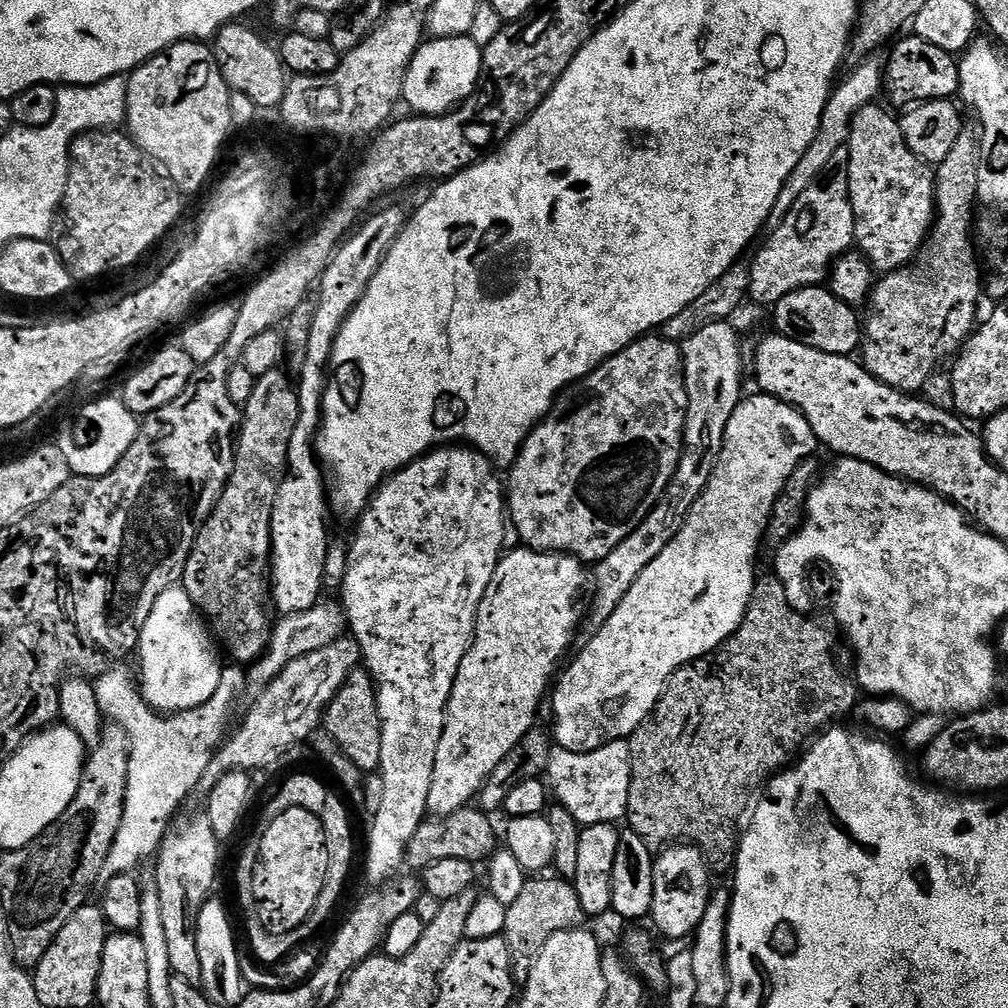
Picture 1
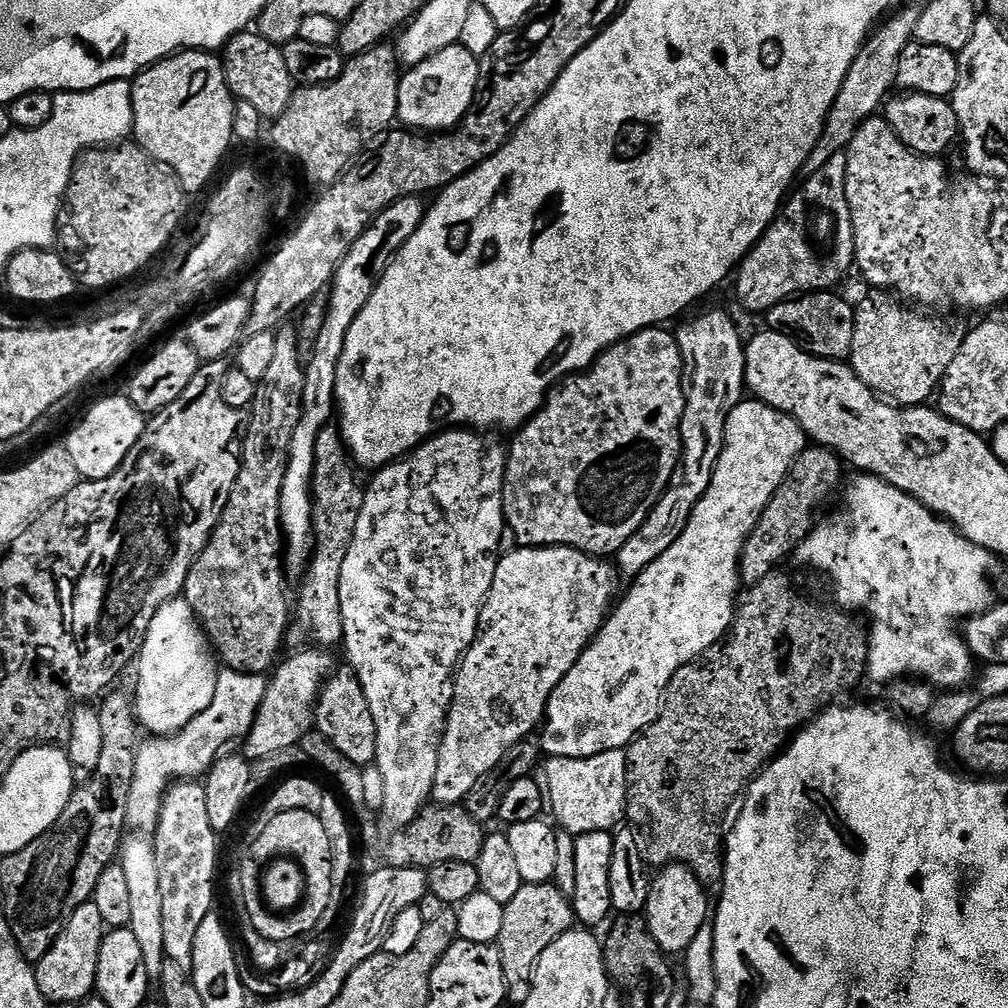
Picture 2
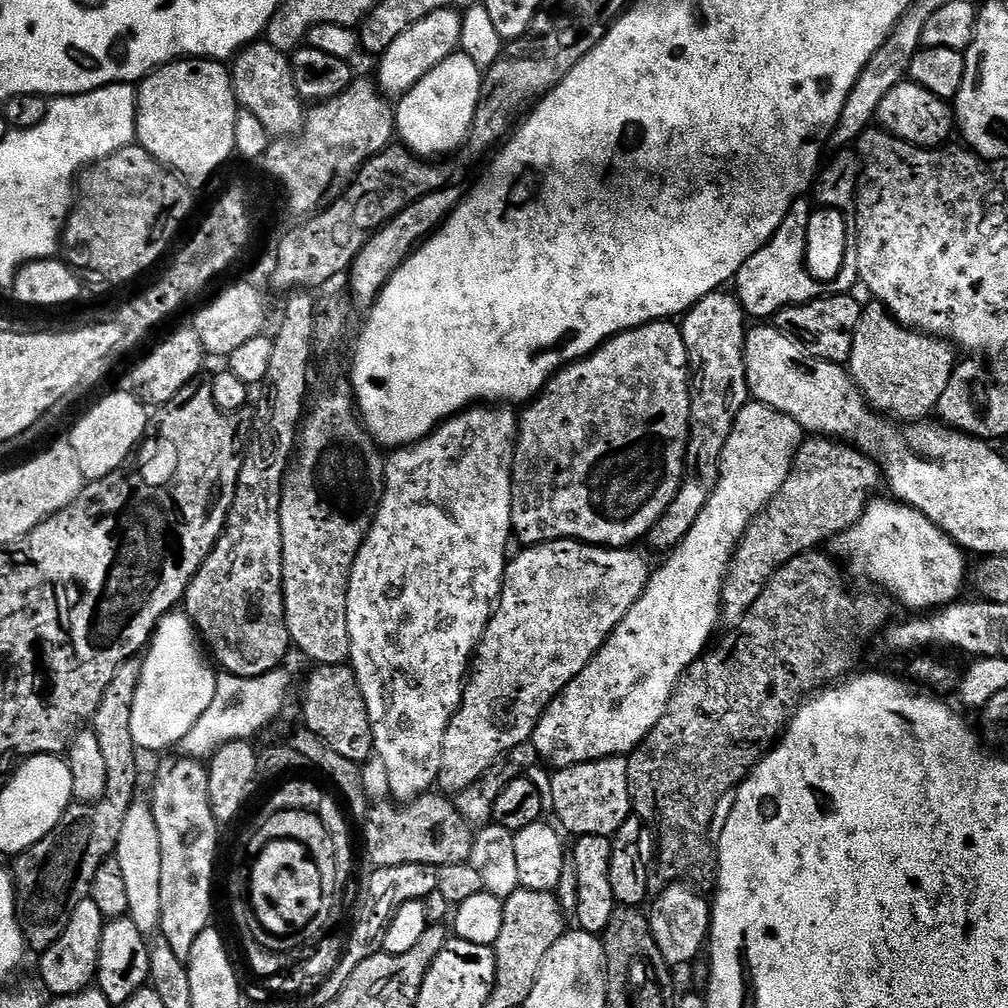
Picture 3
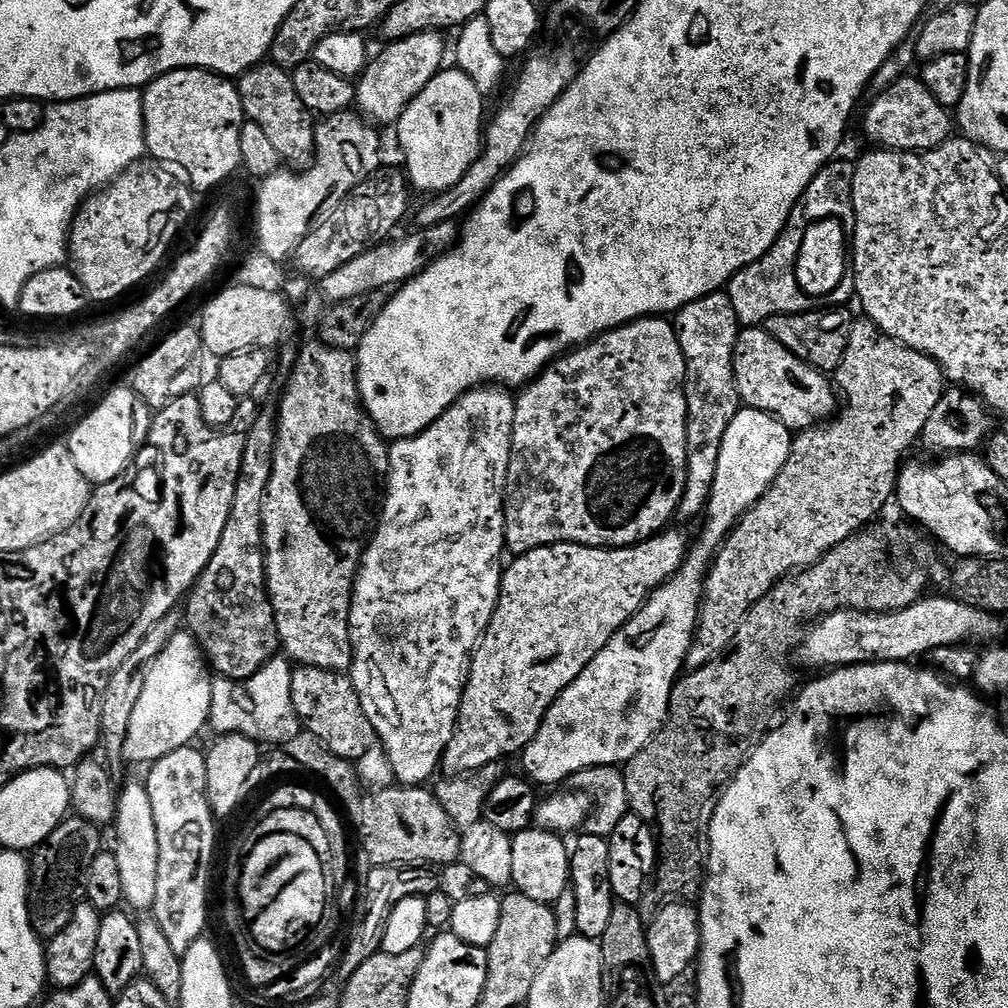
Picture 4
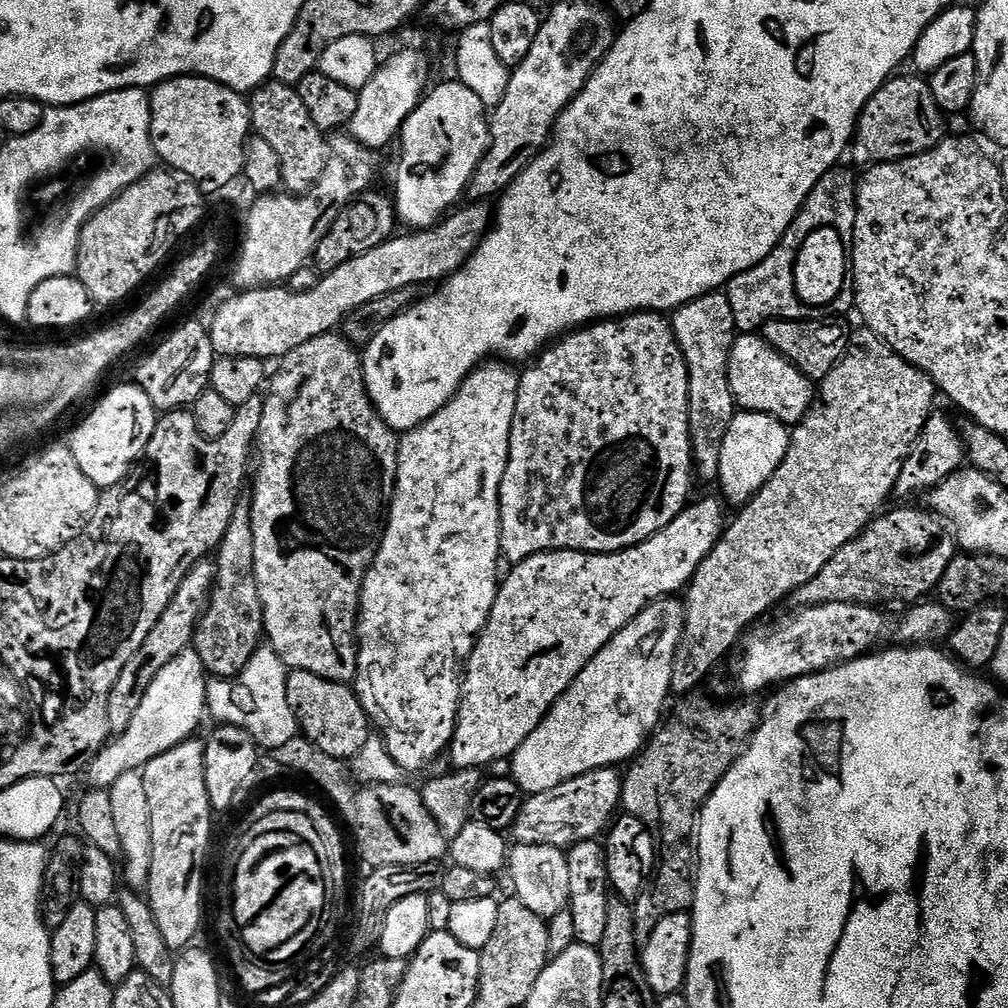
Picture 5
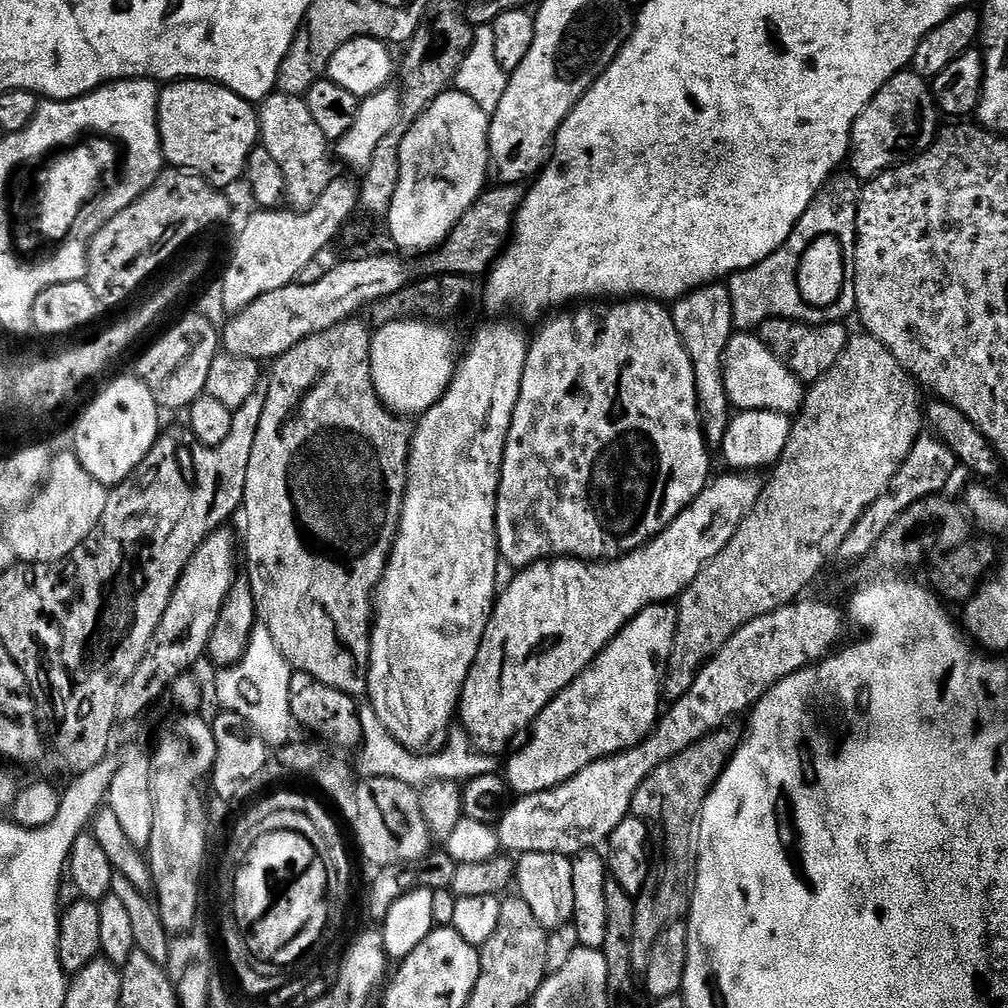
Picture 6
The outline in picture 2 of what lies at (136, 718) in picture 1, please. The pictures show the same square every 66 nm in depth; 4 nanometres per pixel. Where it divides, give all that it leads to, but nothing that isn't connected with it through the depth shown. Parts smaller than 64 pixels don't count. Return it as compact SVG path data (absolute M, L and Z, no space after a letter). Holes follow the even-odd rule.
M224 668L217 675L216 689L214 690L214 702L206 706L202 714L198 714L188 723L181 732L174 732L170 736L156 736L139 745L136 750L136 761L134 762L134 782L130 782L130 806L128 807L127 827L139 830L144 834L155 833L160 821L160 805L166 793L177 782L182 780L196 780L203 777L208 769L216 763L218 757L225 751L224 748L231 740L243 741L248 731L256 725L256 715L262 706L262 700L268 690L269 677L261 674L251 676L248 672L235 672L232 668Z

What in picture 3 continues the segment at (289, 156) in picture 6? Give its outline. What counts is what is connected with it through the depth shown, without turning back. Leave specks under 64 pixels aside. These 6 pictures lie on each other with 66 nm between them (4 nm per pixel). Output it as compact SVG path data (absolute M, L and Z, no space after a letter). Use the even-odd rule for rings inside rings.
M253 42L231 61L230 71L237 105L254 114L266 126L269 137L295 138L304 131L306 104L298 94L298 86L294 86L292 61L285 53L267 42Z

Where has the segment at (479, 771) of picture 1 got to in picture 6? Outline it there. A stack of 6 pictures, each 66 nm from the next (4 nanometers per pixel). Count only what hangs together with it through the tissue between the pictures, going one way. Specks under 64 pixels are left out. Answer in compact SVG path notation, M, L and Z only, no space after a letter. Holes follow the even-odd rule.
M728 474L732 476L720 476L711 481L707 488L702 490L702 494L698 494L698 498L689 508L683 508L678 518L674 518L674 522L670 522L670 526L666 526L666 530L662 530L649 544L642 545L638 550L628 552L625 556L619 556L616 560L607 562L589 562L586 560L573 560L571 558L553 558L551 560L539 560L536 564L531 564L529 568L519 569L513 575L510 583L503 585L502 591L497 595L496 603L492 606L492 616L488 619L488 625L484 631L482 638L482 646L478 646L478 658L474 658L474 666L470 670L470 674L466 678L463 690L460 691L460 707L458 709L458 720L464 723L463 731L466 733L471 747L480 754L497 754L520 731L527 729L529 725L535 721L536 717L552 699L561 692L566 685L573 680L574 677L580 675L589 664L595 660L596 656L603 650L605 646L618 635L618 633L636 617L643 608L649 608L652 604L663 604L665 602L675 601L690 586L690 582L694 582L694 578L698 578L700 571L705 568L713 558L719 554L730 542L730 538L734 538L734 534L738 530L738 526L742 526L742 522L750 514L750 510L758 502L760 497L760 489L762 480L756 474Z

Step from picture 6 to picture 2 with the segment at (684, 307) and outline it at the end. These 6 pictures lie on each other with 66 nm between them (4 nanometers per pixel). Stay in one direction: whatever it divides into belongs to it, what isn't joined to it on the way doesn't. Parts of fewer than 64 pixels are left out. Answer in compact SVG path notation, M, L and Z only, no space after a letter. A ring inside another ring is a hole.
M704 312L684 324L680 332L675 333L680 344L680 353L684 355L686 373L686 399L684 417L680 423L680 443L682 459L678 469L678 478L673 479L664 497L654 506L646 522L615 553L614 564L619 575L631 582L650 566L686 530L698 502L710 490L718 458L724 449L724 435L728 419L733 410L746 396L744 382L744 346L745 337L740 337L740 328L724 312Z

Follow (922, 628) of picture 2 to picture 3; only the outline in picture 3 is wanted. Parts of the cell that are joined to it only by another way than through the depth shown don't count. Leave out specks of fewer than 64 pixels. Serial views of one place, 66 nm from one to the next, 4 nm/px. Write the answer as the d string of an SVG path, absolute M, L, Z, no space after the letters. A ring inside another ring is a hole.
M887 499L869 500L862 518L831 541L831 555L845 565L852 564L854 575L865 576L872 583L869 585L883 590L899 607L913 608L913 613L924 614L957 603L970 576L964 549L916 508Z

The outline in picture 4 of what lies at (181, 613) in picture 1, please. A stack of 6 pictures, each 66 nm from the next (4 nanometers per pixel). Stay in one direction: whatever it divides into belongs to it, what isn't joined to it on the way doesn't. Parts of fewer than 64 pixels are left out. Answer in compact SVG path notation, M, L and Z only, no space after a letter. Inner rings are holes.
M177 630L168 640L168 645L158 654L156 661L148 667L146 682L142 686L142 694L138 698L138 706L134 706L134 715L130 718L130 730L126 734L123 759L132 764L151 766L179 748L189 747L192 740L203 728L207 729L212 714L212 681L213 673L206 663L206 657L200 650L192 633L187 630Z

